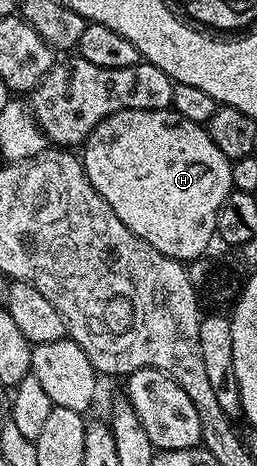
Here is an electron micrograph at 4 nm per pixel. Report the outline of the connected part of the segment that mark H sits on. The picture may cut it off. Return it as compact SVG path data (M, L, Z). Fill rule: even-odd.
M171 107L118 111L94 127L82 146L82 160L94 191L110 203L114 215L134 235L175 261L191 263L205 256L208 244L216 237L218 211L233 191L232 162L218 151L205 126L182 119Z

